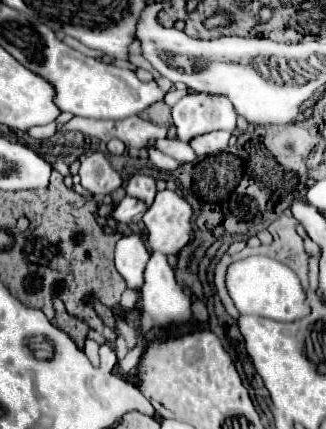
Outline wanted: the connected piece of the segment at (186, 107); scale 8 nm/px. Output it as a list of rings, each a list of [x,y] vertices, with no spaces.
[[[185,94],[173,106],[173,124],[177,126],[177,138],[189,142],[193,136],[216,130],[235,130],[237,112],[225,96],[211,94]]]

